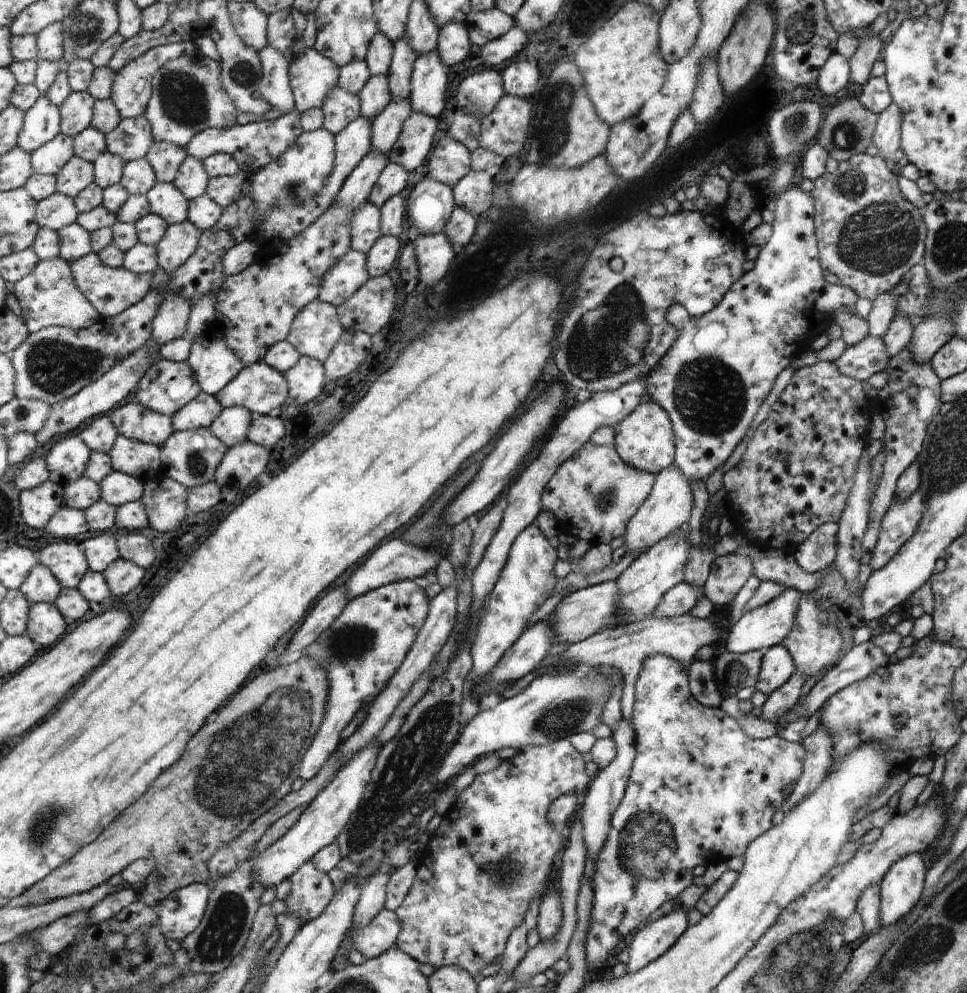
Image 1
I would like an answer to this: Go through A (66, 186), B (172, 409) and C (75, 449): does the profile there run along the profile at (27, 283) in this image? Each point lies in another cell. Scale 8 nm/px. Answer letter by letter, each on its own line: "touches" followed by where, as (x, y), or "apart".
A: apart
B: apart
C: apart

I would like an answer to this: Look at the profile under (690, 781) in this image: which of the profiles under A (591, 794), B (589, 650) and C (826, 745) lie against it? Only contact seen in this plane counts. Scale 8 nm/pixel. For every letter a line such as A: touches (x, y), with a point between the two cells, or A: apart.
A: touches (624, 790)
B: touches (640, 671)
C: touches (804, 760)

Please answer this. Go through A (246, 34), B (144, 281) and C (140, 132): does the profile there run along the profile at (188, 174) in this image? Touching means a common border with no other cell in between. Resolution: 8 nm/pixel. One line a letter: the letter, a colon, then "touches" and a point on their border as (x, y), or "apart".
A: apart
B: apart
C: apart

